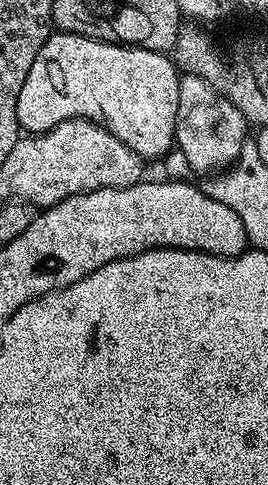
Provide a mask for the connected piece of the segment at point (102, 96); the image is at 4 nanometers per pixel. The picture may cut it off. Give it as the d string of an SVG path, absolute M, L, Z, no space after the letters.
M62 32L52 33L50 38L45 40L41 52L33 60L33 68L29 68L29 76L25 76L25 84L21 84L21 92L17 96L17 120L20 127L28 135L46 134L47 131L54 128L70 118L90 118L98 120L102 125L110 130L121 144L125 144L133 152L137 152L140 158L150 160L150 158L162 159L164 156L172 153L175 146L175 125L177 124L177 100L179 99L179 79L180 71L177 69L174 61L168 55L158 54L152 50L142 50L139 46L121 46L114 42L98 42L95 38L86 38L80 34L65 34Z

